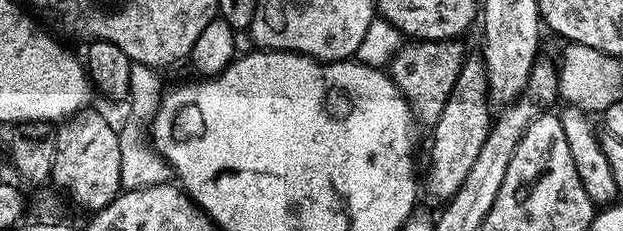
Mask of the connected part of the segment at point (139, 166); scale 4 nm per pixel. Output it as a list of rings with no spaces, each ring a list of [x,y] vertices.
[[[132,61],[129,73],[129,93],[127,104],[131,107],[134,119],[129,120],[118,130],[120,149],[120,183],[123,191],[142,190],[143,187],[168,184],[172,180],[172,169],[162,159],[161,155],[149,144],[146,132],[143,133],[142,121],[152,120],[161,104],[163,88],[161,89],[160,74],[149,65]]]

